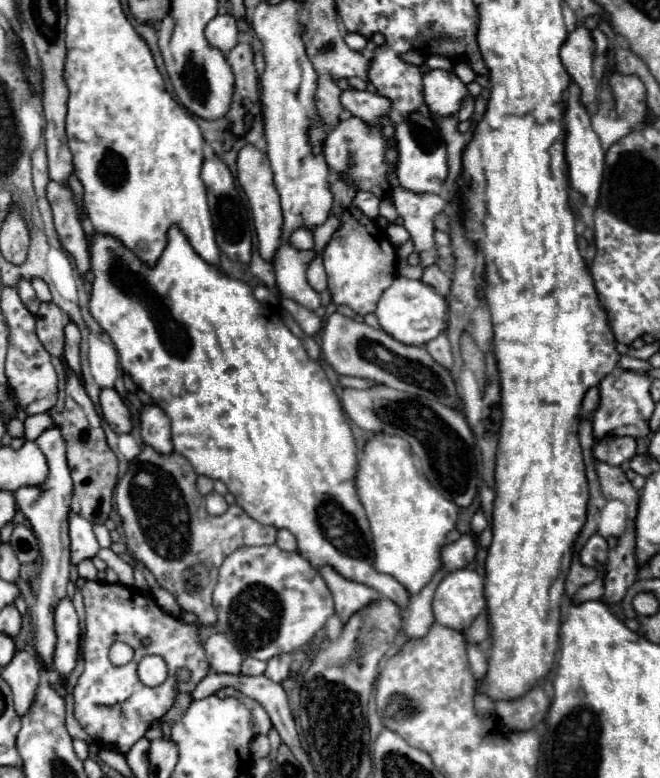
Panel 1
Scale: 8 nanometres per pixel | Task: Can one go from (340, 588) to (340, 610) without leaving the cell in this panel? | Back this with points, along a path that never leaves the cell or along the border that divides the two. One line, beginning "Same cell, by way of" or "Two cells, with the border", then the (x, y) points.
Same cell, by way of (340, 599)

